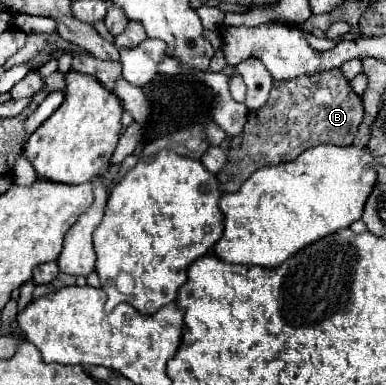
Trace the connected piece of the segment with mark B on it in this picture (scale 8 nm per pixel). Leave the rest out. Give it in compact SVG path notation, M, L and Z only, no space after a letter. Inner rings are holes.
M339 67L313 75L301 75L287 81L275 81L265 107L251 111L241 133L241 145L227 149L227 163L217 179L227 193L237 193L251 173L265 165L277 165L297 159L315 145L353 145L363 119L363 101L353 93L349 79Z

